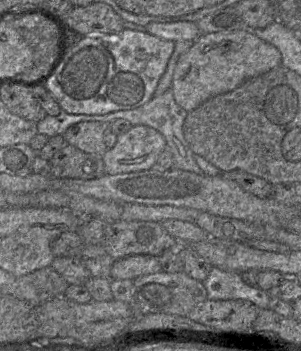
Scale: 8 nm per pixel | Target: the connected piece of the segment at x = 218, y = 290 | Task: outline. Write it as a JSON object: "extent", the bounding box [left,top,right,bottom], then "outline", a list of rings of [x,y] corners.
{"extent":[203,267,269,309],"outline":[[[212,267],[203,285],[209,300],[244,300],[258,309],[269,307],[269,293],[257,286],[246,284],[238,272]]]}

